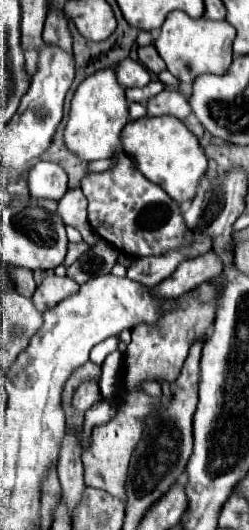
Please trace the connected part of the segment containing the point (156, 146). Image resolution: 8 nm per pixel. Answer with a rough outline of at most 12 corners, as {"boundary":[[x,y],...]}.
{"boundary":[[171,116],[123,128],[123,150],[177,204],[207,172],[193,132]]}

